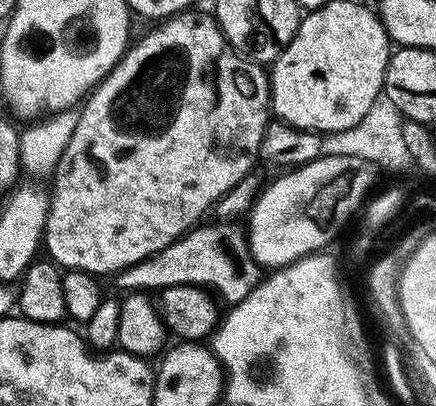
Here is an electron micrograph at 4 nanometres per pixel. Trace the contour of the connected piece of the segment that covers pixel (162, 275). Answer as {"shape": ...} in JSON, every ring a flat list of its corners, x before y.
{"shape":[[230,221,209,222,188,230,173,244,167,245,161,252,120,270,114,275,113,282,124,290,143,288,146,282,155,282,158,287,177,284,194,284,196,286,219,292,218,297,235,305,253,290,261,280,261,268,251,259,248,239,244,229]]}

